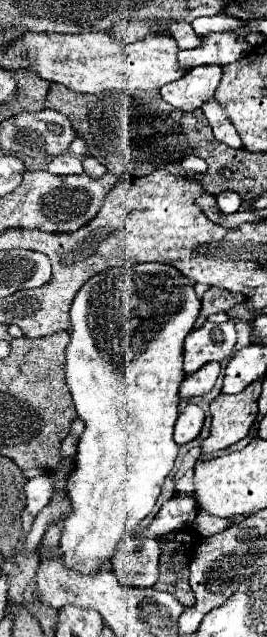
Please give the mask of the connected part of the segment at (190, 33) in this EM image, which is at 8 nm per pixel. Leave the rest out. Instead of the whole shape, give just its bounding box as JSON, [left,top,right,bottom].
[169,23,201,49]

